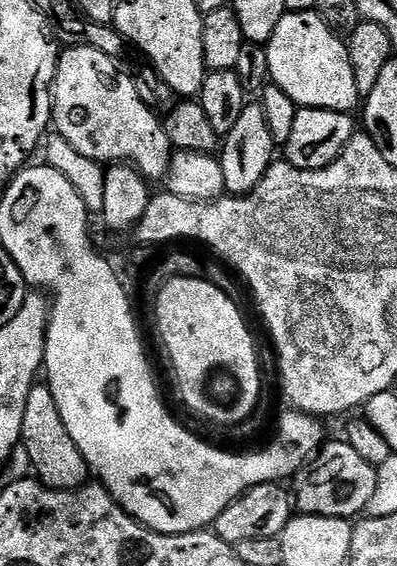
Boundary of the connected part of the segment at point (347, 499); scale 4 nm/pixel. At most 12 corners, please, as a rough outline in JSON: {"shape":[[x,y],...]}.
{"shape":[[346,440],[294,475],[299,514],[351,520],[377,470]]}

